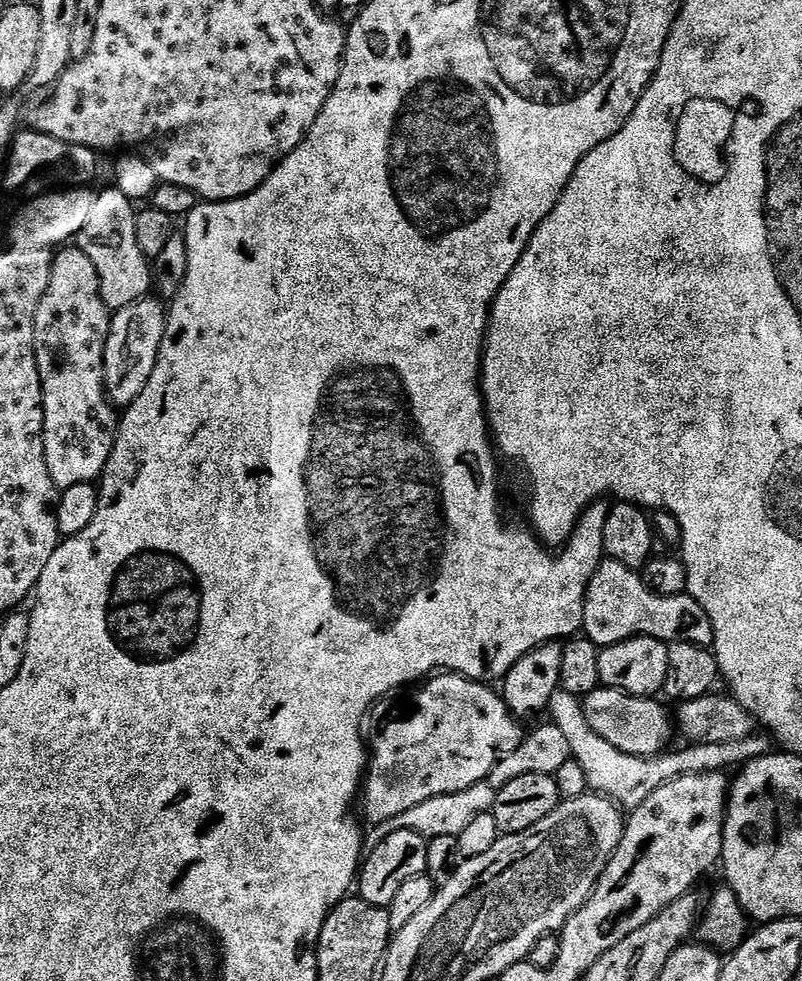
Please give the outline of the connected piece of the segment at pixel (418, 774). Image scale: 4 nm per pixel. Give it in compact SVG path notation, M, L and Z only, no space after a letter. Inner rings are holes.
M436 674L431 678L423 681L419 686L413 687L407 693L408 700L404 694L393 694L380 701L370 712L370 724L372 720L372 736L370 732L370 759L368 762L368 770L362 785L362 804L364 800L364 816L365 821L372 820L373 825L378 825L383 820L390 818L398 818L398 814L406 814L406 810L414 810L414 806L422 806L422 802L426 802L430 798L438 798L442 794L458 794L462 790L466 790L475 784L483 784L487 781L488 775L494 770L494 766L498 766L498 762L502 762L502 758L510 758L510 754L514 754L514 750L518 750L518 746L522 746L526 735L526 728L523 728L521 721L506 706L503 695L499 691L496 692L495 687L489 686L487 683L478 680L467 680L466 677L459 674Z

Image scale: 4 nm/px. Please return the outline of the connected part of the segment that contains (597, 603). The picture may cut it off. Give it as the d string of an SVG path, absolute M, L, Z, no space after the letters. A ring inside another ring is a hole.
M607 558L600 563L598 570L594 570L594 578L590 578L582 632L587 640L594 642L601 650L635 636L658 638L667 645L690 642L694 646L711 649L716 638L710 614L702 610L693 596L654 594L637 569L627 568L622 566L622 562Z

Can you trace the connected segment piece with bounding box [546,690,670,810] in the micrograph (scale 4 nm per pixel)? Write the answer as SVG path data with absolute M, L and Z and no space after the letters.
M563 690L555 692L550 698L546 712L547 715L552 715L549 716L551 723L556 724L558 730L562 730L562 735L570 742L572 759L577 760L582 770L586 770L589 789L593 793L607 796L619 804L621 809L631 810L642 806L642 802L646 802L646 798L650 798L650 794L654 794L654 790L658 790L658 786L662 786L664 781L669 779L670 772L664 769L663 759L626 754L618 750L618 746L610 746L610 742L602 738L602 734L594 734L594 726L586 722L581 697Z

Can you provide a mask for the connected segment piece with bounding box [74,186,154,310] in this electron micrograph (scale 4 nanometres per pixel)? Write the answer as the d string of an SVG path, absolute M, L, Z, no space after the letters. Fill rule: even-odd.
M108 186L105 192L96 192L96 201L90 210L86 226L74 237L75 247L81 248L94 262L100 279L100 296L109 310L119 310L145 299L154 284L154 272L147 256L138 250L138 234L134 234L137 205L122 190Z

